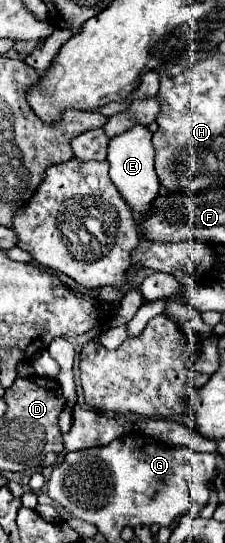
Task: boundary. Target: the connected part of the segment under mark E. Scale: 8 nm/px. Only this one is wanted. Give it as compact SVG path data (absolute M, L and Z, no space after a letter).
M132 127L120 137L110 139L108 145L108 163L110 163L110 179L126 205L132 209L134 219L142 219L150 209L152 201L158 197L158 177L154 173L154 147L152 147L152 133L146 127Z

